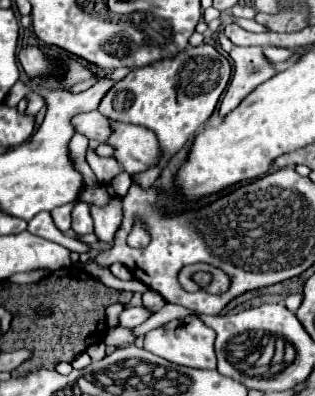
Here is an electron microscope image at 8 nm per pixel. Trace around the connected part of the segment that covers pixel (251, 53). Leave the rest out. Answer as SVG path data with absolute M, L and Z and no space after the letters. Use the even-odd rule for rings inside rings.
M259 46L235 48L231 60L233 60L233 74L231 74L231 82L225 90L223 102L219 106L221 116L231 112L235 106L239 106L239 102L249 92L253 92L259 84L263 84L265 80L269 80L275 74L273 66L263 56L263 48L259 48Z

